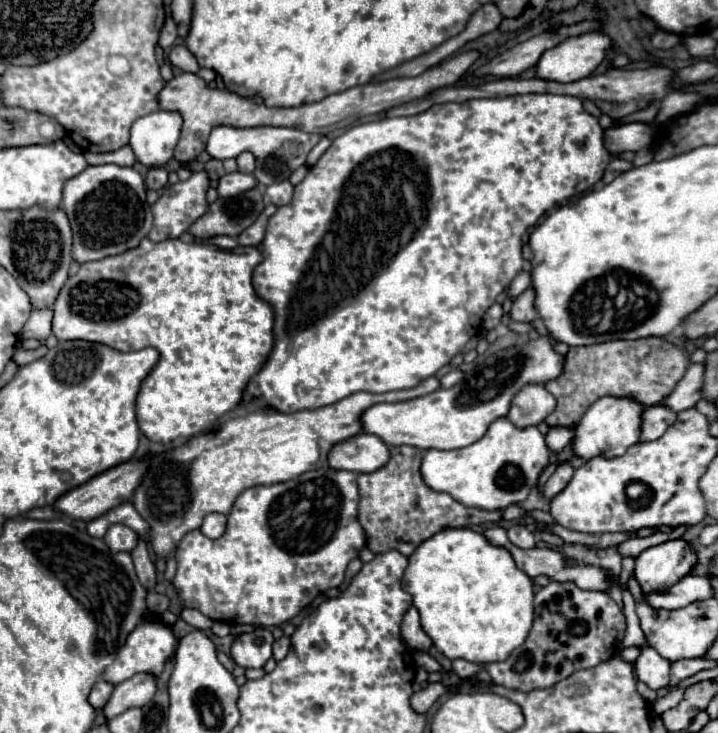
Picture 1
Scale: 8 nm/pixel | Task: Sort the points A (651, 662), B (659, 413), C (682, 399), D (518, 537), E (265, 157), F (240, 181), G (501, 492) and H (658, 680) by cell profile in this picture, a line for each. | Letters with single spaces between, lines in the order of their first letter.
A H
B
C
D
E
F
G

